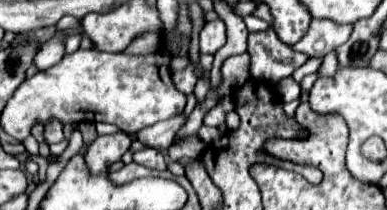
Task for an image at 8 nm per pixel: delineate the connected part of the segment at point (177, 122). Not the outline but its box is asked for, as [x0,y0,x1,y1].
[137,113,187,165]

